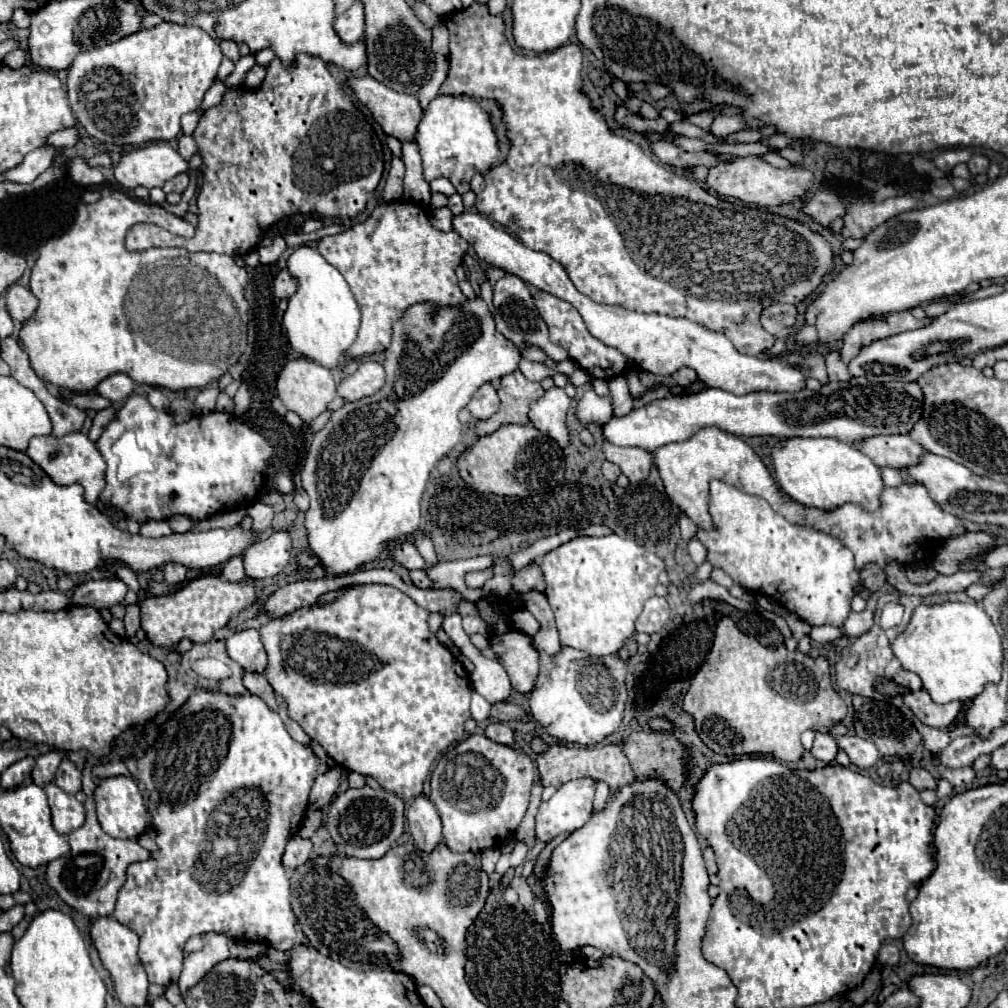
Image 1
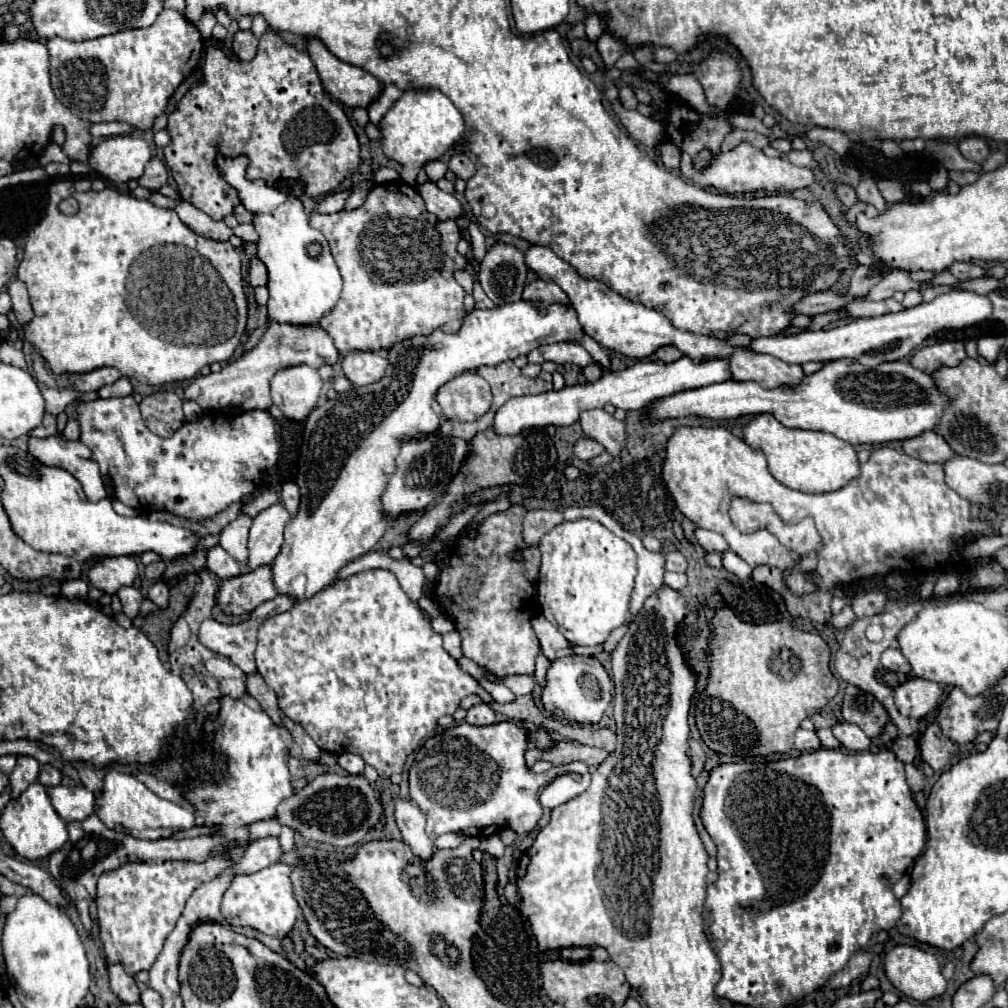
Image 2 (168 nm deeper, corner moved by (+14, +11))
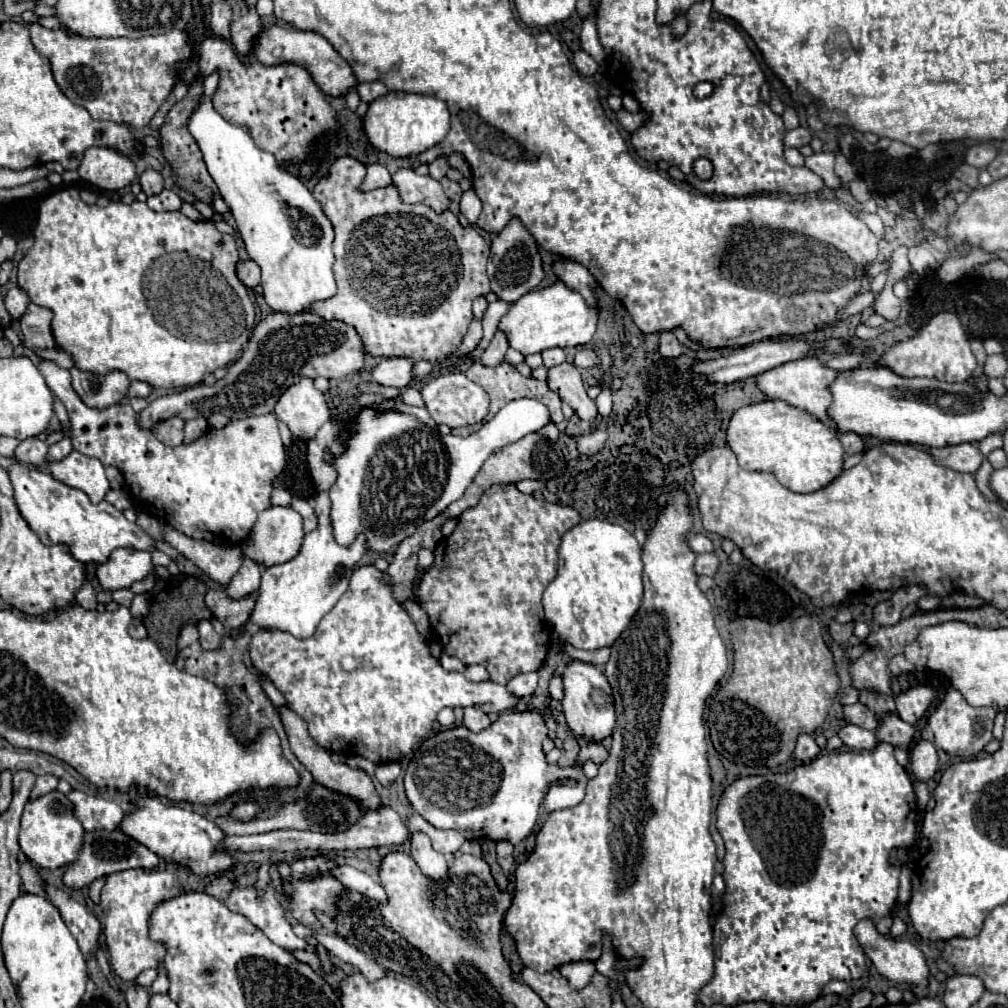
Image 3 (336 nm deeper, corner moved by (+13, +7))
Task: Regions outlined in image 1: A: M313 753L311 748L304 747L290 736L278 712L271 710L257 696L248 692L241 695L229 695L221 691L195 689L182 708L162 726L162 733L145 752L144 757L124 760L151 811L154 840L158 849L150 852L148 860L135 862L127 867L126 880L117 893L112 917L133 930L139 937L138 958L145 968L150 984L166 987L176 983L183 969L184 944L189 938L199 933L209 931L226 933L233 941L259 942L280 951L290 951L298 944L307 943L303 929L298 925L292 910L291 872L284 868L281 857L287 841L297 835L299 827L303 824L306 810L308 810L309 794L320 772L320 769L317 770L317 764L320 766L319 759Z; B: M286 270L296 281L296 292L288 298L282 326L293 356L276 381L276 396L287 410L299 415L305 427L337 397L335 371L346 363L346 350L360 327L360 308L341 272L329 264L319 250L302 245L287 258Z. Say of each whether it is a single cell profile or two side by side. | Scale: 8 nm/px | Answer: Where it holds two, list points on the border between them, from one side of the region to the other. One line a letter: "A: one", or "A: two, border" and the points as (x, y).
A: one
B: two, border (295, 355), (301, 354), (306, 356), (334, 371)

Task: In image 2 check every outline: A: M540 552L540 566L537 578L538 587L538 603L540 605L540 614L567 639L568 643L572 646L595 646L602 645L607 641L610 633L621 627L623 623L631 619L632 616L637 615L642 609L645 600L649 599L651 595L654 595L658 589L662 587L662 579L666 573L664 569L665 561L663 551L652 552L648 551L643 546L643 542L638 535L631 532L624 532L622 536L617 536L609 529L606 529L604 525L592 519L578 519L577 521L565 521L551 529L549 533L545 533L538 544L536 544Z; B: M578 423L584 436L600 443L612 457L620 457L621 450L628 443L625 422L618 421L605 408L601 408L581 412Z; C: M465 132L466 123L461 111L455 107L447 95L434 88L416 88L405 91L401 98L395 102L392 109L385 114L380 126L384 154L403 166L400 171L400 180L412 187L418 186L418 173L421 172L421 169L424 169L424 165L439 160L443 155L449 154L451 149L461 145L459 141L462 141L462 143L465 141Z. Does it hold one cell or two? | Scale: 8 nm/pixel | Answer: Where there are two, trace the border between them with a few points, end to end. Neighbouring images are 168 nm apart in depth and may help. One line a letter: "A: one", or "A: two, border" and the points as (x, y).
A: two, border (622, 536), (632, 548), (637, 558), (637, 570), (627, 605), (631, 616)
B: one
C: one

